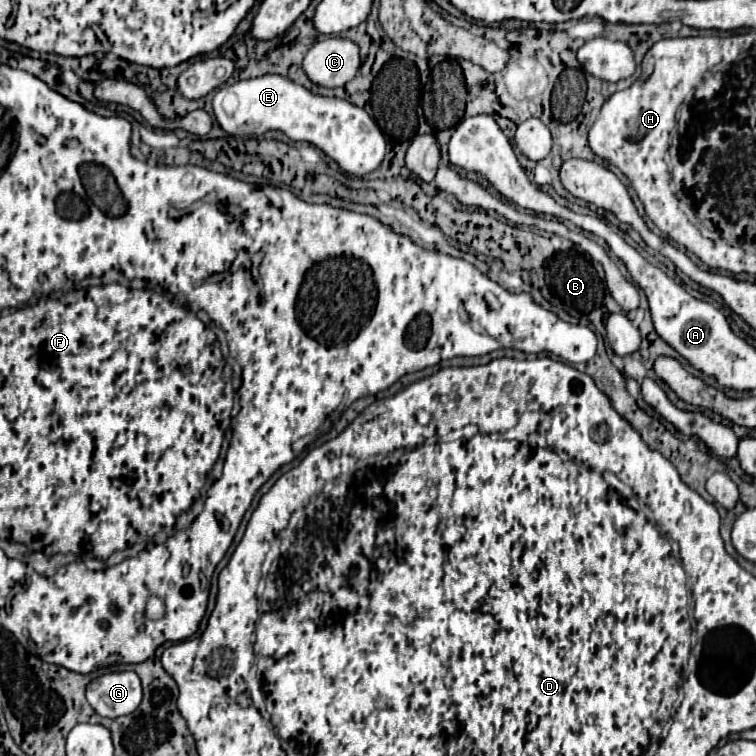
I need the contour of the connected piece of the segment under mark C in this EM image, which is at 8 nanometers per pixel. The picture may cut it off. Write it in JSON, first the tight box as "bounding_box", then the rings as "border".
{"bounding_box":[303,37,359,89],"border":[[[335,37],[317,41],[303,59],[309,81],[327,89],[343,87],[355,77],[359,65],[359,47],[349,39]]]}

